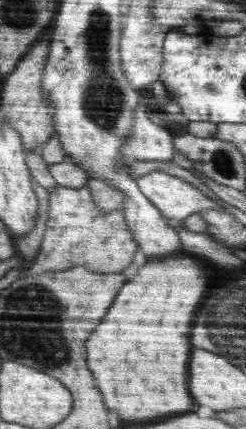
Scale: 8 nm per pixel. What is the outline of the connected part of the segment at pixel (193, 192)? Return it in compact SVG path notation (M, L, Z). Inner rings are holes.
M154 170L139 178L141 191L155 204L165 218L181 221L201 210L221 210L223 208L207 197L191 183L161 170Z

